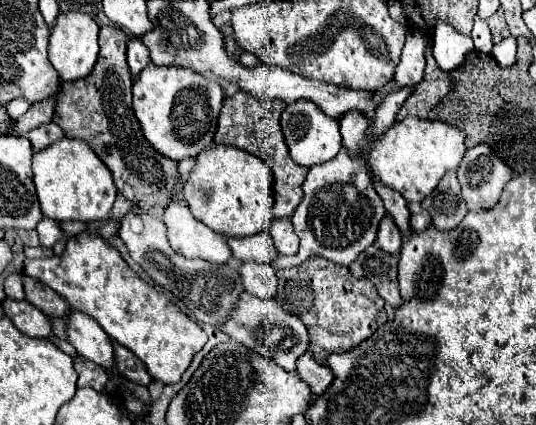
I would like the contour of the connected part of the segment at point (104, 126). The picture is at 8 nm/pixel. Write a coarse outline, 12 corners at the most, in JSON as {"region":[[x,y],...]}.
{"region":[[101,28],[87,78],[63,82],[53,122],[85,140],[135,208],[183,192],[177,162],[131,108],[121,28]]}

